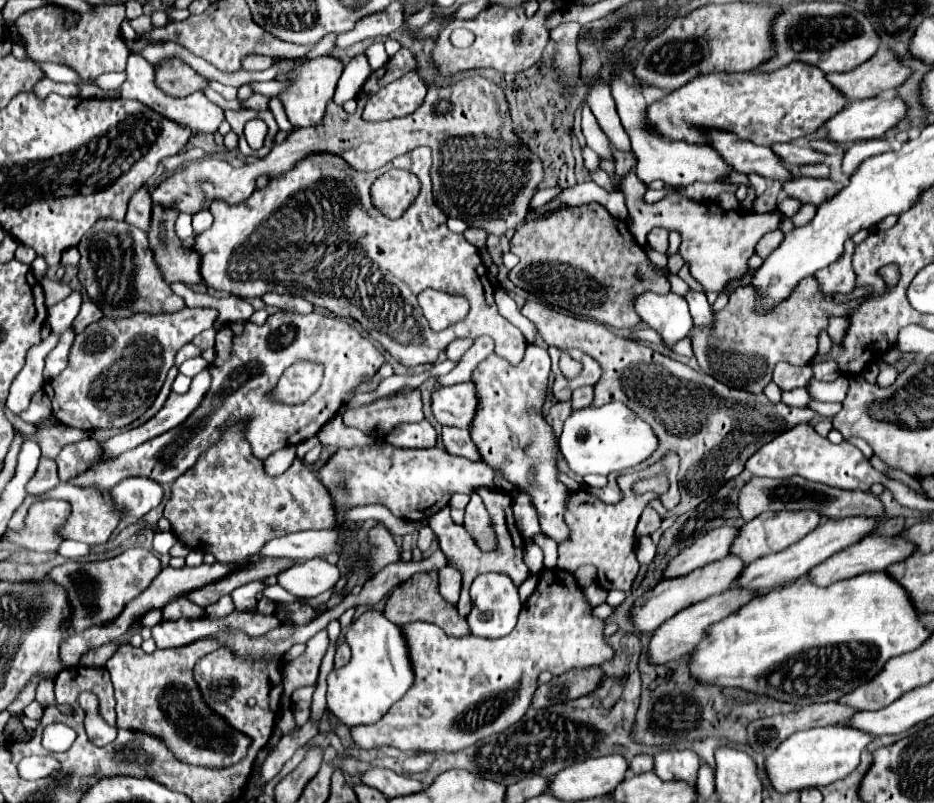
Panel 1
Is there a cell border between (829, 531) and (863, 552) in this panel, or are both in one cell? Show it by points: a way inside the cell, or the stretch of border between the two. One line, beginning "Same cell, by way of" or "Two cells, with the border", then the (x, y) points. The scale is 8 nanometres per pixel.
Two cells, with the border (824, 561), (828, 557), (834, 556), (834, 553), (839, 553), (842, 549), (849, 548), (850, 545), (857, 544), (859, 540), (862, 540), (866, 536)

